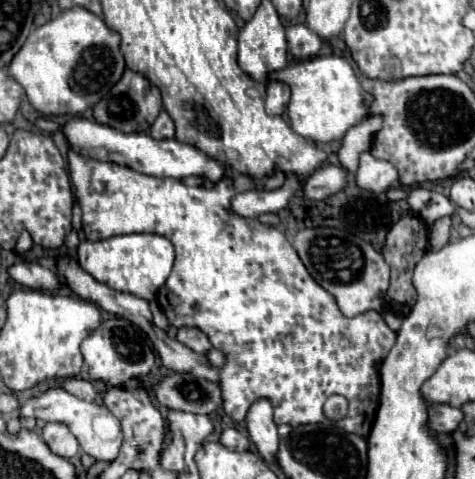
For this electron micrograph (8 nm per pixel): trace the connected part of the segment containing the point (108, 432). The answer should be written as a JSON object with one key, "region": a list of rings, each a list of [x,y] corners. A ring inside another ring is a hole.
{"region":[[[48,389],[40,397],[32,397],[20,407],[20,417],[32,417],[32,415],[36,419],[64,423],[76,435],[82,451],[88,453],[90,457],[94,457],[96,461],[114,461],[120,453],[120,447],[122,447],[122,441],[124,441],[120,421],[102,403],[82,401],[78,397],[72,397],[64,389]]]}

